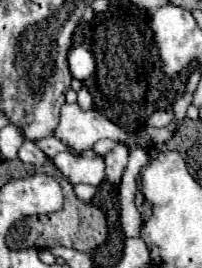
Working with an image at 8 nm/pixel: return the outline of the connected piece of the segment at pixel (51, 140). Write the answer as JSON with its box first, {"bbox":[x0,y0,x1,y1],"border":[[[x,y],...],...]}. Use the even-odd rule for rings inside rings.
{"bbox":[35,136,76,158],"border":[[[50,136],[35,143],[50,158],[53,158],[57,153],[63,151],[68,151],[71,154],[76,154],[75,151],[64,145],[59,139],[54,136]]]}

